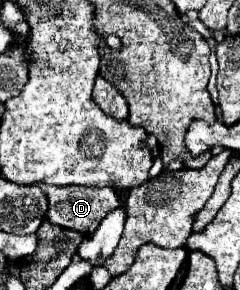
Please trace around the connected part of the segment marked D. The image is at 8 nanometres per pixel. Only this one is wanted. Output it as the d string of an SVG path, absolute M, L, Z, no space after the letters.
M40 184L40 188L48 196L48 212L46 212L46 218L52 224L58 224L58 226L70 228L70 230L78 230L82 234L92 234L98 228L100 220L110 210L114 210L120 204L114 188L80 188L80 186L74 186L74 184L72 186Z

